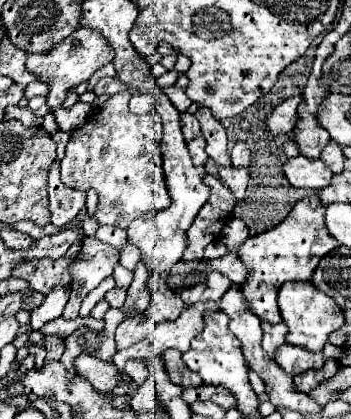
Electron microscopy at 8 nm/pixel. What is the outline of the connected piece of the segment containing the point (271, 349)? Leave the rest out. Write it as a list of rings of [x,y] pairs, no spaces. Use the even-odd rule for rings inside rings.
[[[261,322],[261,328],[263,328],[263,352],[273,360],[277,348],[281,344],[285,344],[285,334],[287,334],[287,326],[283,322],[279,324],[267,324],[267,322]]]

